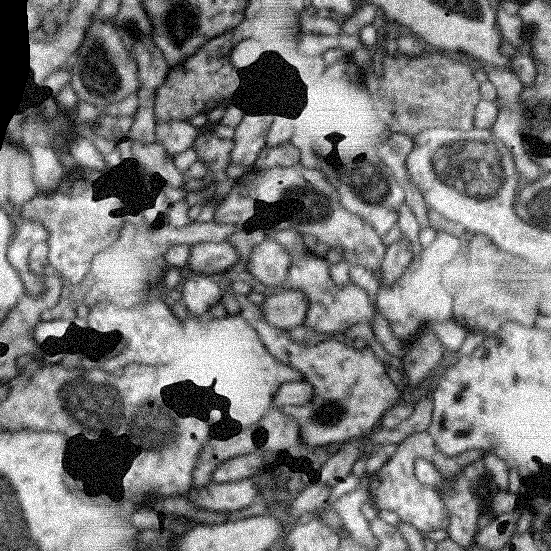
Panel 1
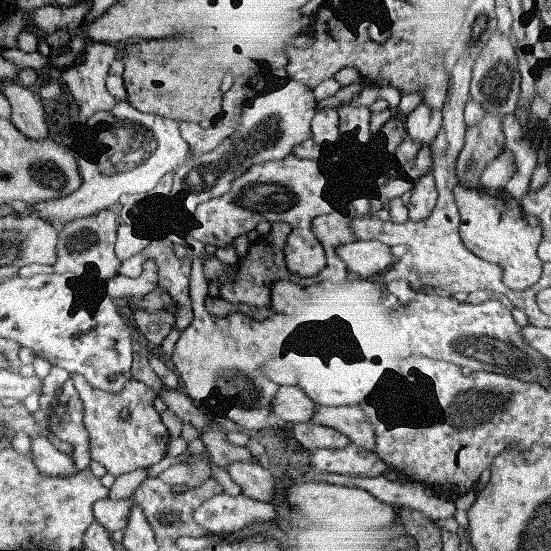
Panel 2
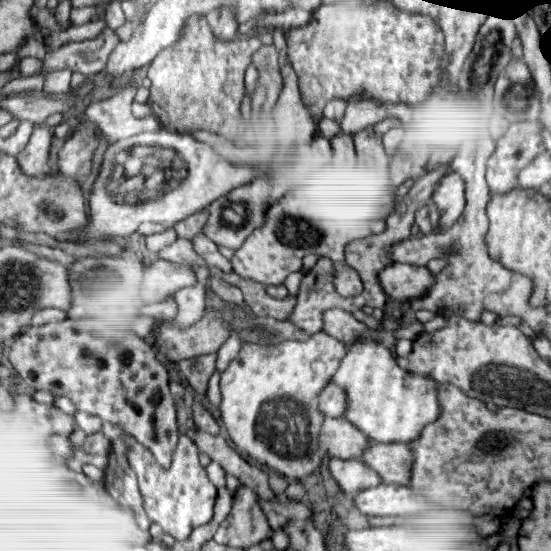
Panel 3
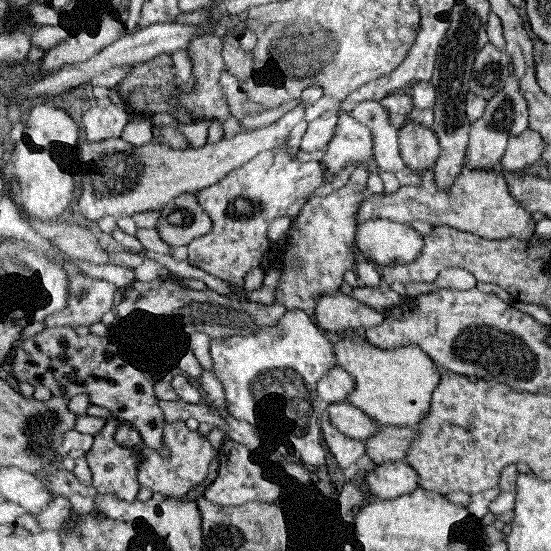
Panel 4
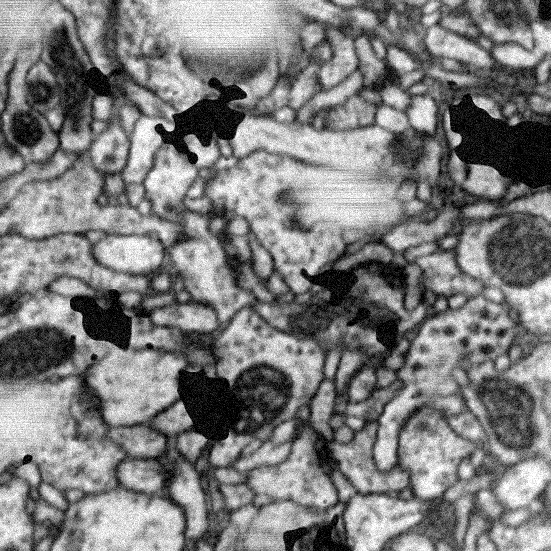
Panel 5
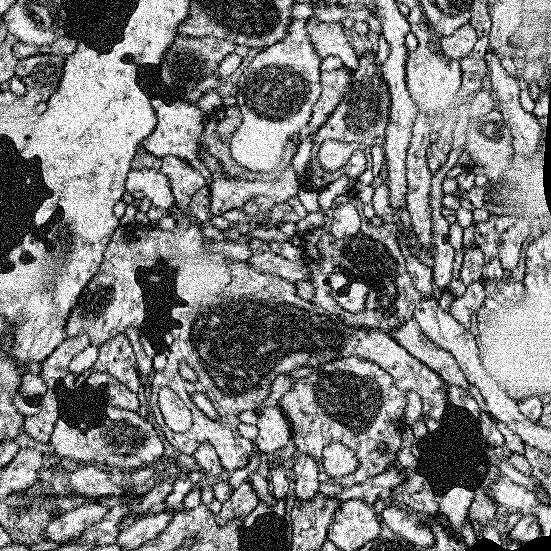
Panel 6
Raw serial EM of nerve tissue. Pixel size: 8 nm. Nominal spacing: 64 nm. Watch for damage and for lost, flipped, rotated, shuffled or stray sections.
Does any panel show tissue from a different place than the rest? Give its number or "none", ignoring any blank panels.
6

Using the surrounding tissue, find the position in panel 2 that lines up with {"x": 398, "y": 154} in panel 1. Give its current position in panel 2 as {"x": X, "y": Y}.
{"x": 187, "y": 144}

